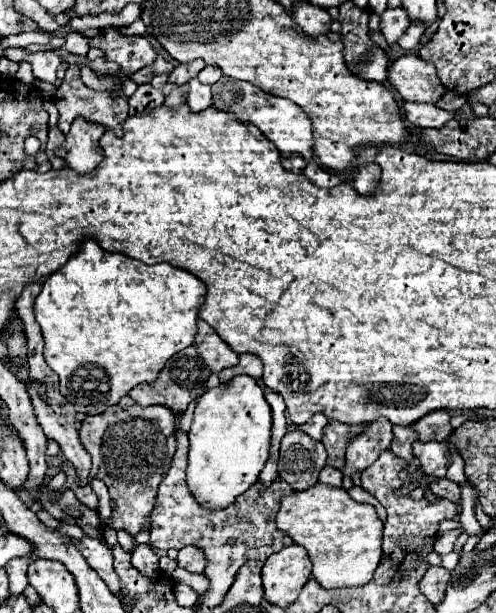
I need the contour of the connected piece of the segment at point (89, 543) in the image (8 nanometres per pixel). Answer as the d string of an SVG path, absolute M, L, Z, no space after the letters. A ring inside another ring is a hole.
M84 536L80 542L74 540L74 544L84 554L86 562L106 582L106 586L110 588L110 592L118 596L122 592L122 586L120 586L118 574L112 568L112 550L110 550L110 546L104 540L94 540L94 538L88 538L88 536Z

